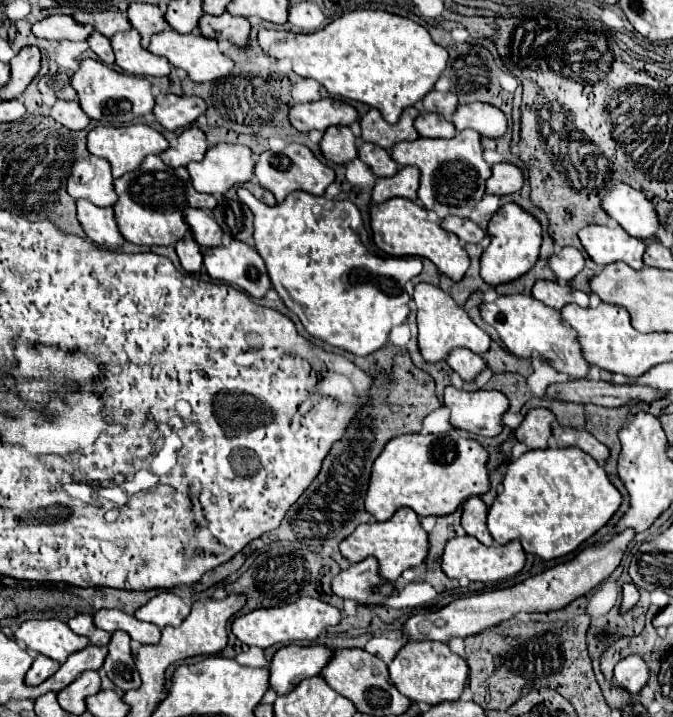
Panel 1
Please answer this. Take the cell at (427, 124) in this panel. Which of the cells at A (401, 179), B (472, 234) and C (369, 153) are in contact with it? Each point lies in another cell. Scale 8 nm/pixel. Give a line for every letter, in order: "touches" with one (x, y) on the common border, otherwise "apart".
A: apart
B: apart
C: apart

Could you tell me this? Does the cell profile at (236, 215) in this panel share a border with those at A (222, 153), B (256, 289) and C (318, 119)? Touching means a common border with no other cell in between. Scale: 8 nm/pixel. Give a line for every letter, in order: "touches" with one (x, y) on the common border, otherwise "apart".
A: touches (226, 191)
B: touches (239, 241)
C: apart

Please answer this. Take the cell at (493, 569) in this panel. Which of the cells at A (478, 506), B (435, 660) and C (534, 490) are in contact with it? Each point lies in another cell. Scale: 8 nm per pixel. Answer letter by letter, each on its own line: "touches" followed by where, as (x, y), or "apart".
A: touches (479, 540)
B: apart
C: touches (513, 540)

